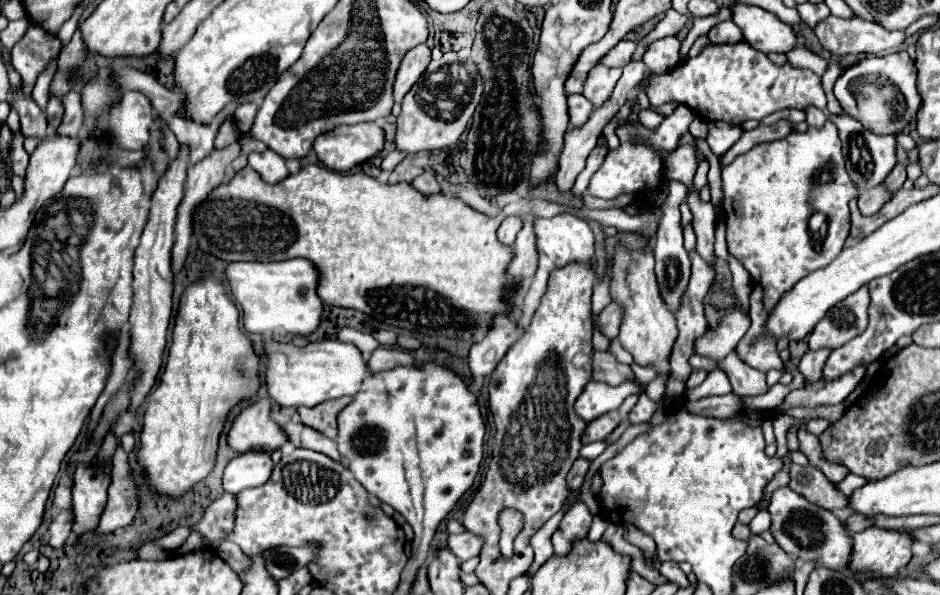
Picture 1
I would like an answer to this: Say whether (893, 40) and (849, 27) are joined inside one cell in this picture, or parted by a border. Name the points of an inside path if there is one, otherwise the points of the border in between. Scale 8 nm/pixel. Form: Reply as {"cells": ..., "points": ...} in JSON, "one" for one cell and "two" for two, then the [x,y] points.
{"cells":"one","points":[[877,31]]}

